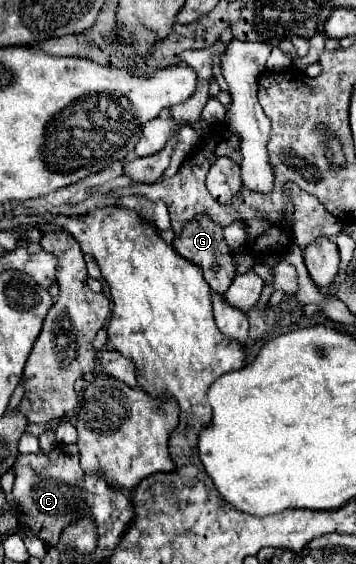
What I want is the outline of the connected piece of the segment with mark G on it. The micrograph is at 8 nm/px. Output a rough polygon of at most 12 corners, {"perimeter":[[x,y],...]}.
{"perimeter":[[195,216],[173,248],[221,294],[235,278],[223,226]]}

